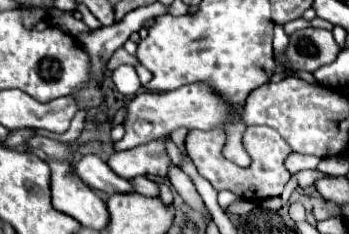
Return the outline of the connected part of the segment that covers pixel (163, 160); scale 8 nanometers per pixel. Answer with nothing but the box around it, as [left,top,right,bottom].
[107,138,171,180]

